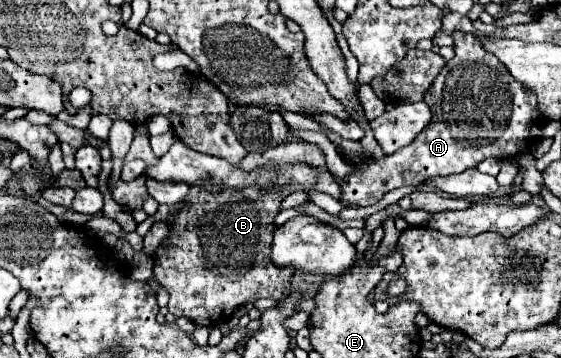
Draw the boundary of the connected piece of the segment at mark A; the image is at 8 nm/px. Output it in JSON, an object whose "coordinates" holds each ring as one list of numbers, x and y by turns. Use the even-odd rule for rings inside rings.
{"coordinates":[[453,31,451,37,455,57,445,63,425,93,425,103,433,111,429,127,425,127,411,145,393,155,377,161,367,159,363,165,355,165,353,173,345,179,335,179,341,187,339,201,343,207,373,205,391,189,419,185,437,175,461,173,489,157,513,159,515,155,527,153,537,141,545,119,539,115,535,93,511,79,511,73,495,55,485,51,475,35]]}

